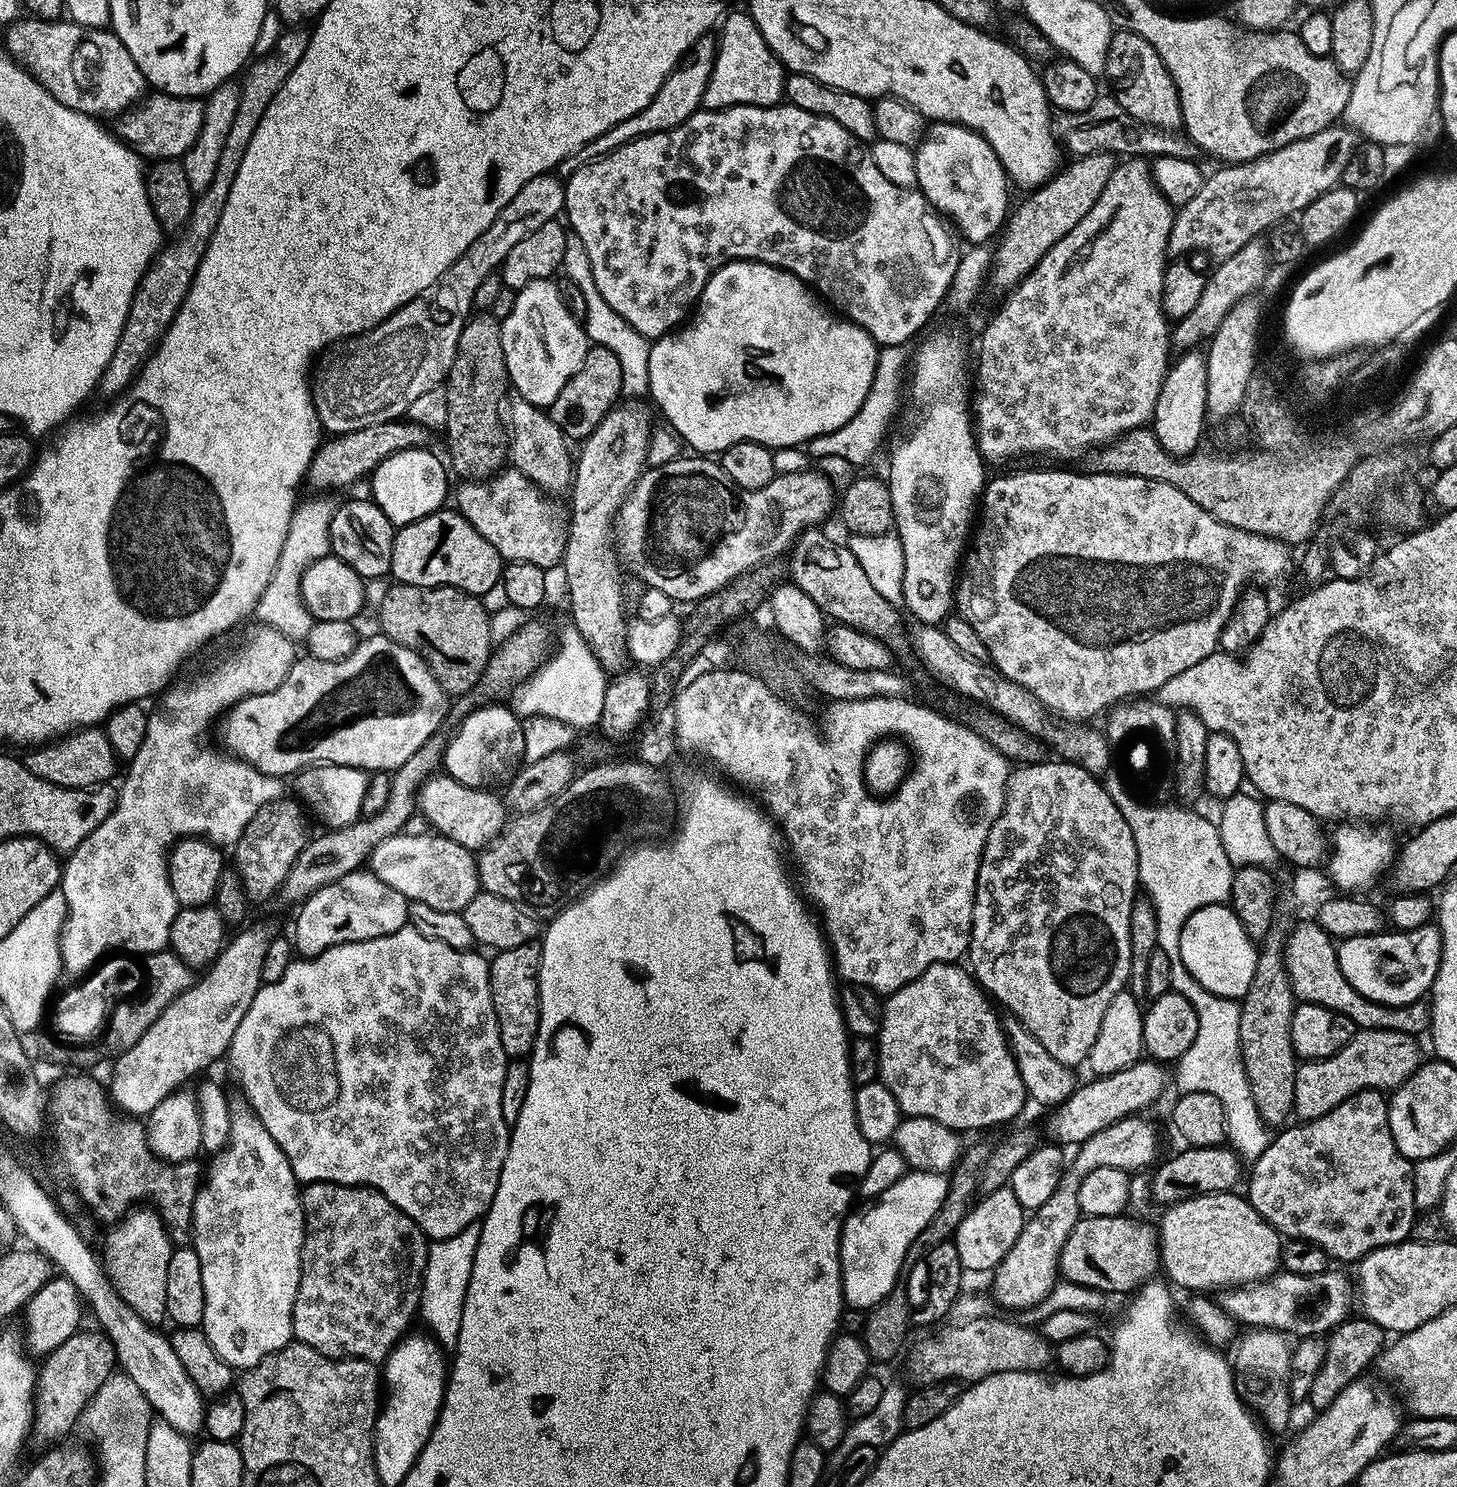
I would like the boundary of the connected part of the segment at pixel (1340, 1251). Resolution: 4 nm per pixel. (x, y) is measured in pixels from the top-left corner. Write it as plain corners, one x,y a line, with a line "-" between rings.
1368,1088
1365,1092
1356,1092
1346,1102
1334,1106
1334,1110
1330,1110
1330,1114
1326,1114
1322,1118
1311,1122
1296,1122
1277,1131
1269,1139
1266,1150
1262,1150
1258,1159
1251,1161
1250,1168
1252,1168
1252,1177
1248,1180
1246,1199
1254,1206
1254,1210
1258,1210
1258,1214
1262,1214
1262,1218
1272,1228
1275,1228
1281,1237
1287,1238
1289,1241
1303,1240
1312,1244
1314,1247
1322,1249
1333,1261
1352,1260
1352,1262
1359,1262
1361,1258
1368,1256
1374,1250
1385,1248
1391,1244
1405,1243
1412,1235
1412,1224
1418,1215
1414,1202
1414,1182
1412,1181
1413,1161
1400,1155
1396,1148
1394,1138
1390,1134
1388,1100
1383,1091

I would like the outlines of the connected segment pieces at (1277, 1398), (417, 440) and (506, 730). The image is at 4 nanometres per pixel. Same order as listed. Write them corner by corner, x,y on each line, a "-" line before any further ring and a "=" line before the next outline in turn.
1248,1330
1244,1337
1239,1337
1236,1348
1236,1360
1234,1359
1233,1380
1235,1390
1251,1411
1254,1411
1267,1428
1269,1433
1282,1433
1288,1426
1290,1420
1290,1410
1294,1407
1291,1399
1291,1374
1292,1374
1292,1349
1289,1337
1284,1334
1277,1335
1276,1357
1272,1364
1267,1364
1264,1360
1259,1360
1259,1356
1268,1356
1272,1352
1272,1344
1268,1340
1263,1340
1261,1333
1256,1330
=
403,419
387,420
384,424
371,424
357,432
333,435
321,443
308,468
306,484
312,488
344,488
362,476
367,477
380,461
407,448
428,448
429,429
=
488,702
485,708
473,707
463,717
460,729
449,739
442,768
447,775
468,788
487,789
495,780
507,781
524,760
524,725
511,707

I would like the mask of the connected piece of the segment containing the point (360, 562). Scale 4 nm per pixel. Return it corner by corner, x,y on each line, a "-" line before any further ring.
348,500
332,513
330,522
331,555
337,556
346,566
350,566
359,576
387,577
392,570
392,547
397,529
386,518
384,511
377,506
375,500

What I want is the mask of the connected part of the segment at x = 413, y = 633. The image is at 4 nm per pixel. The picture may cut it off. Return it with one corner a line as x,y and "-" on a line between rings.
399,582
391,586
380,600
379,631
417,652
449,697
467,697
467,686
452,684
452,675
461,672
464,676
479,677
482,666
492,656
491,615
489,609
484,609
485,601
457,588
427,588

